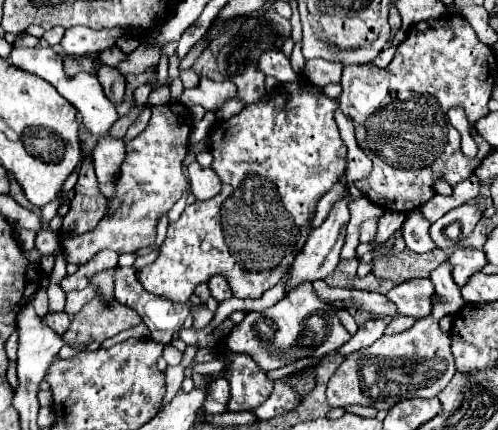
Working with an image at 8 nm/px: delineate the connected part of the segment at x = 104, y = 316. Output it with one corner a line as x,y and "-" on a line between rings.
90,300
70,322
70,328
62,336
66,344
86,346
92,342
104,342
122,330
138,326
142,320
132,308
114,302
114,308
102,308
98,300

